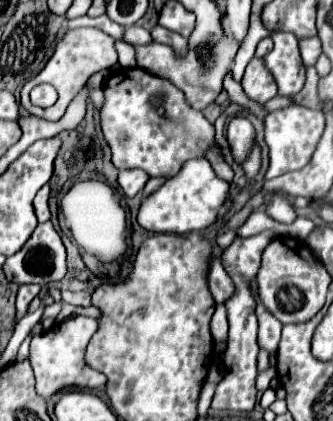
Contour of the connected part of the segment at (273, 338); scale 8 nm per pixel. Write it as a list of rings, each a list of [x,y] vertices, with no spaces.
[[[256,278],[250,282],[250,292],[256,300],[256,318],[258,318],[258,344],[266,350],[266,352],[272,352],[272,350],[278,350],[278,342],[280,342],[280,330],[282,330],[282,324],[272,318],[272,314],[264,308],[264,304],[260,302],[258,298],[258,284],[256,284]]]

